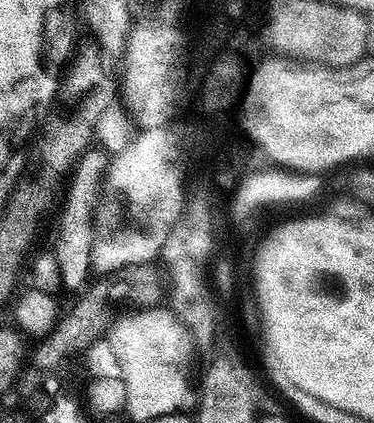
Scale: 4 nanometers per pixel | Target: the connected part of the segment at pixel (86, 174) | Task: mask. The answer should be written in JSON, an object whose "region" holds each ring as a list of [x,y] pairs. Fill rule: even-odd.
{"region":[[[88,149],[82,158],[74,164],[70,179],[70,188],[66,191],[66,204],[62,207],[62,216],[58,219],[58,240],[52,247],[52,253],[60,265],[65,286],[74,287],[86,279],[86,271],[90,267],[90,241],[92,238],[92,208],[94,203],[94,179],[103,178],[108,155],[105,150]]]}

